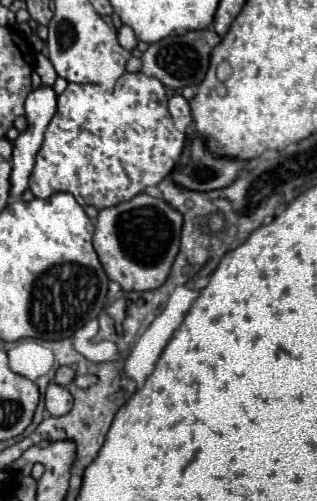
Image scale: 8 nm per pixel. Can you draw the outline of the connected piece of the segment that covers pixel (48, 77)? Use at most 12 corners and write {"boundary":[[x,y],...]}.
{"boundary":[[37,53],[35,71],[39,73],[43,85],[51,87],[57,73],[49,57]]}

